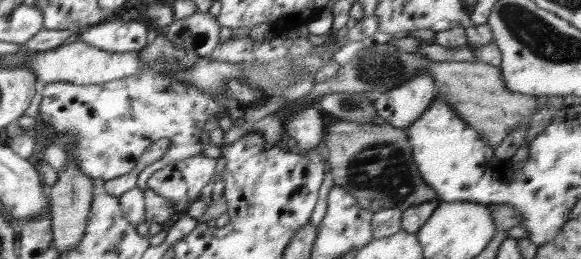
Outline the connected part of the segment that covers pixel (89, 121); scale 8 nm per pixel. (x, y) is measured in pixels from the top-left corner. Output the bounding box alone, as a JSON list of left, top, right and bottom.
[39,34,228,224]

